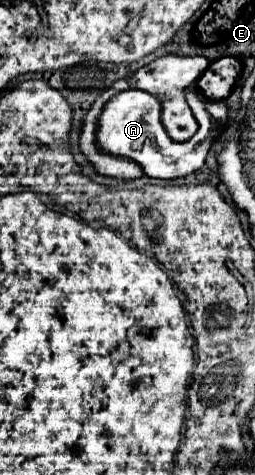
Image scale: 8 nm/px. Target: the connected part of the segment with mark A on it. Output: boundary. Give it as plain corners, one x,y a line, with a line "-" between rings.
129,89
117,93
109,99
97,121
95,145
99,151
115,157
125,157
135,161
147,177
155,179
175,179
195,173
209,153
213,143
213,131
219,131
227,123
227,105
225,101
207,101
199,95
197,89
187,89
187,103
193,109
193,115
199,123
199,131
185,143
175,143
169,139
167,131
161,125
161,105
151,93
143,93
139,89

